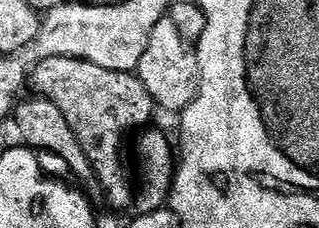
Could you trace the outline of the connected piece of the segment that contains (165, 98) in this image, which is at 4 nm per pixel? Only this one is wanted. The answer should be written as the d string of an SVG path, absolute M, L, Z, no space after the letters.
M171 17L161 19L153 28L153 36L149 36L149 48L145 48L145 56L141 56L137 73L160 111L181 112L193 104L199 91L199 56L196 47L185 41L181 32L177 32Z

